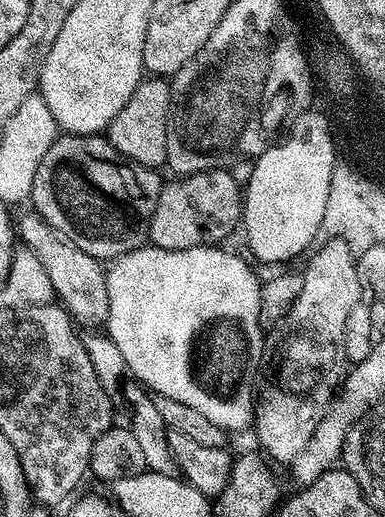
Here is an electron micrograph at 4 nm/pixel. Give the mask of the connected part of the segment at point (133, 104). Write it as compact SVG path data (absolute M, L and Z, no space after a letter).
M150 76L138 83L136 92L128 96L128 104L116 112L108 127L108 137L116 152L141 166L162 168L166 166L168 136L166 125L170 115L170 82L162 76Z

